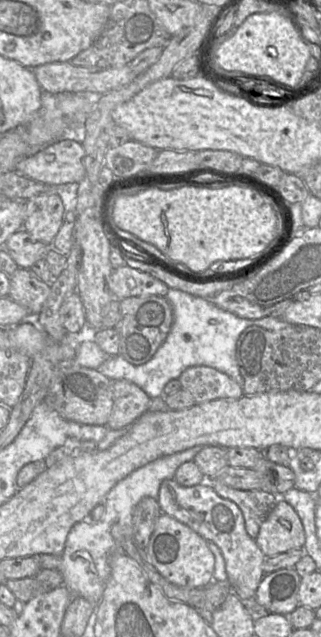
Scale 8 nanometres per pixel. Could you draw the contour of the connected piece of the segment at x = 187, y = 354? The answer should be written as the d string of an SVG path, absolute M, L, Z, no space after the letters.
M169 289L166 299L173 311L173 324L170 333L154 356L147 363L132 365L120 354L107 355L92 339L78 341L77 353L72 363L89 369L97 369L112 381L127 380L140 387L151 399L149 411L166 408L164 404L164 387L188 368L208 366L225 373L241 388L243 377L240 374L236 359L236 344L240 334L248 327L256 325L266 330L278 331L290 324L277 315L260 319L247 319L216 306L210 299L191 295L190 293Z

